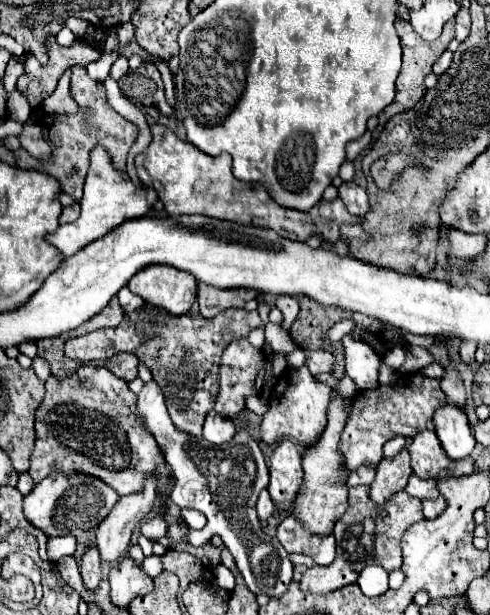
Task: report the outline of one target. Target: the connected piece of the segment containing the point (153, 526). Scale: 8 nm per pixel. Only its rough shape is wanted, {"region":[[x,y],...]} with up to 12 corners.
{"region":[[155,516],[141,524],[141,534],[159,536],[167,534],[163,516]]}

